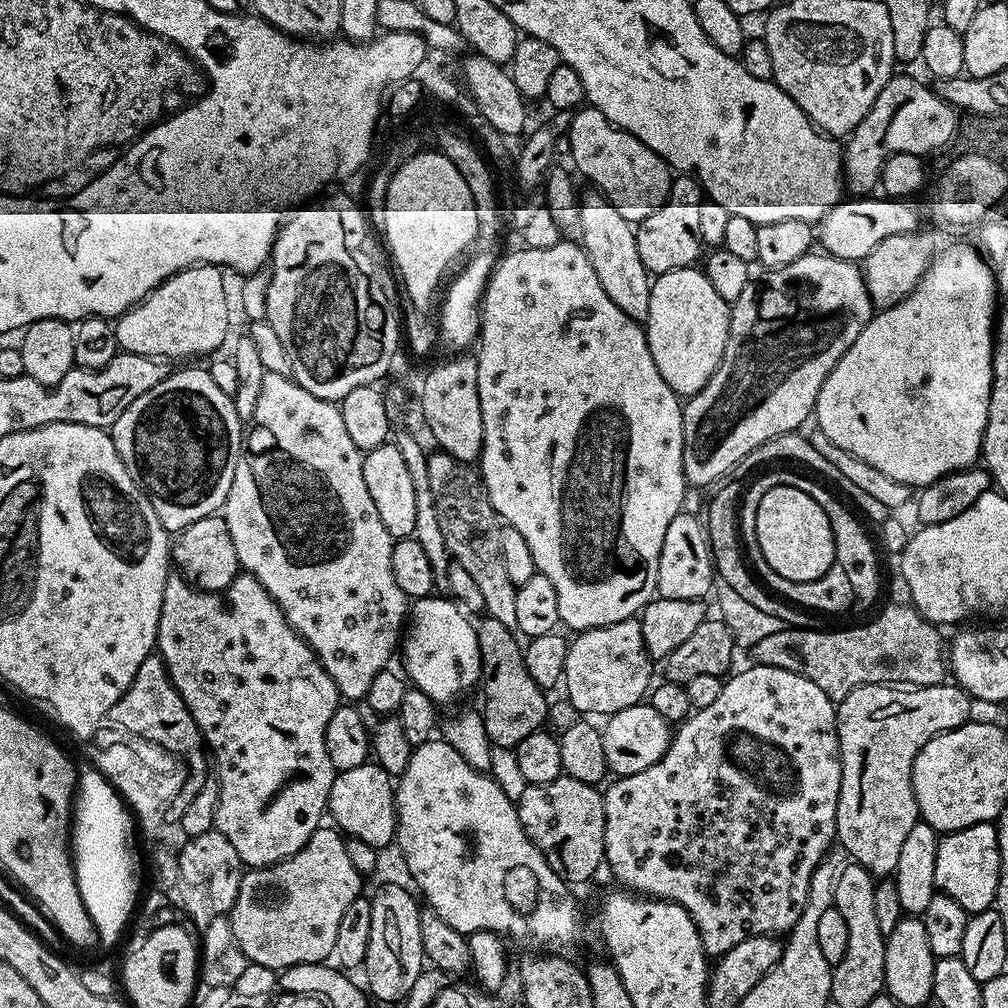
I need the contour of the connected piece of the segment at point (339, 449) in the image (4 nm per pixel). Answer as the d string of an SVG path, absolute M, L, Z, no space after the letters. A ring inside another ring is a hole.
M324 400L318 404L318 416L314 416L312 426L314 432L306 432L304 444L294 450L294 458L298 460L300 466L296 468L286 468L282 474L276 468L268 468L274 472L272 476L254 476L254 472L264 472L264 468L250 468L250 464L244 468L234 470L234 482L230 482L230 494L226 498L222 509L222 515L230 538L234 541L234 550L238 554L238 562L245 573L252 575L260 582L265 590L280 604L280 609L284 611L284 617L290 622L299 636L314 650L314 654L320 660L320 665L324 667L324 672L330 674L330 678L336 683L341 697L348 702L360 702L367 697L370 690L370 682L379 672L385 671L389 667L388 659L392 655L397 655L398 645L402 640L402 633L406 628L406 621L410 616L410 597L394 582L394 566L392 565L392 545L394 538L382 526L382 518L378 518L378 506L374 506L374 498L370 498L370 490L366 490L366 481L362 478L362 462L364 453L358 446L354 446L354 441L350 439L350 433L342 422L342 414L339 407L331 400Z

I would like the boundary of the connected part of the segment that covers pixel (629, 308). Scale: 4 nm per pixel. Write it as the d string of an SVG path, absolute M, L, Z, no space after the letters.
M607 199L603 202L592 202L586 208L579 210L578 238L610 302L614 302L614 306L618 306L622 314L641 322L647 321L650 314L652 286L650 274L642 266L642 258L638 258L637 238L633 223L624 219Z

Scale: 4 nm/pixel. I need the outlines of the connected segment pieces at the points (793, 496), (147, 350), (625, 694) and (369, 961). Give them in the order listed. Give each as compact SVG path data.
M794 486L770 490L760 504L760 548L761 556L784 580L793 580L802 586L830 570L836 563L836 543L830 526L830 518L824 505L816 501L815 495L804 488Z
M197 264L194 268L182 270L170 279L162 281L145 300L115 321L114 329L119 347L125 352L133 352L139 356L155 356L168 362L184 360L187 356L204 356L207 352L222 347L230 325L226 294L223 293L224 278L225 273L215 264Z
M633 618L631 620L623 620L622 622L616 622L610 626L602 626L601 628L595 628L594 630L586 630L585 632L573 635L568 645L568 653L566 654L566 666L564 667L564 679L562 681L562 688L565 688L566 699L568 699L572 705L576 708L577 713L584 714L584 712L593 712L596 716L601 718L607 718L612 716L618 710L626 710L626 706L634 706L641 703L649 695L650 683L648 679L652 676L653 661L648 655L647 647L643 642L643 632L640 629L640 620Z
M388 884L385 888L378 889L376 896L371 897L370 946L366 946L366 958L362 965L362 972L368 975L367 991L377 1001L379 1001L378 999L385 1000L388 1004L394 1003L395 1000L398 1000L398 1002L403 1001L405 996L410 994L410 988L417 981L420 972L426 968L422 934L420 933L421 905L418 903L417 897L413 896L400 884Z

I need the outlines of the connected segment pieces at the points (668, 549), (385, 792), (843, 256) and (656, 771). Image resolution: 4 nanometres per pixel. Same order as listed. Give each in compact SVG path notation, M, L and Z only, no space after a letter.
M683 510L676 515L674 522L666 529L666 538L662 538L662 554L658 558L658 582L656 596L662 599L705 599L707 592L714 588L712 571L712 545L708 542L708 530L700 516L686 513Z
M369 762L354 766L354 770L336 772L332 777L327 811L330 820L332 816L331 823L345 837L366 842L366 846L384 850L396 839L396 789L393 777L380 764Z
M879 196L848 198L832 207L818 224L818 242L825 253L840 260L852 263L862 262L874 247L894 234L904 234L919 229L918 216L908 204L900 198Z
M753 663L751 668L745 672L736 672L729 675L723 681L721 693L710 706L705 709L698 709L689 715L688 719L683 721L675 729L672 742L666 754L662 758L658 758L658 762L654 762L654 766L646 766L646 770L642 770L638 774L630 774L629 776L621 776L613 779L613 784L603 789L604 809L606 810L606 834L604 835L604 858L606 868L612 871L612 876L617 880L621 889L627 890L629 893L635 894L641 898L651 898L654 900L666 900L670 904L682 906L682 910L686 910L686 914L690 914L690 918L694 922L694 926L698 930L698 934L702 938L702 946L709 957L719 958L724 955L726 950L730 950L730 946L738 946L738 942L742 942L751 936L775 936L783 937L792 931L792 927L798 922L798 918L802 918L802 910L806 906L806 898L810 894L810 878L814 874L814 870L822 862L824 855L831 852L837 843L836 838L836 811L838 810L838 794L840 793L840 783L842 782L842 766L840 765L840 743L836 737L836 709L837 705L826 694L822 694L822 690L818 690L818 686L814 686L814 682L810 682L810 678L802 678L802 674L794 674L790 670L782 670L774 666L766 666L765 664Z

